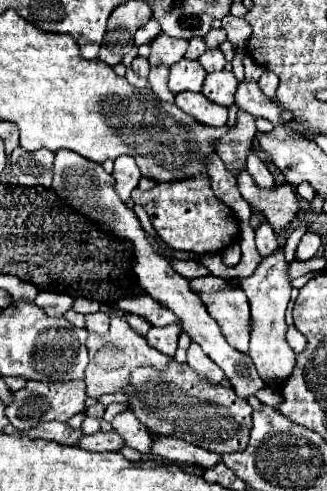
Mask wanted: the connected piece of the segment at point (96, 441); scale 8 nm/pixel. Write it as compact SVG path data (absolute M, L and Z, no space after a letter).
M96 432L92 436L82 436L78 446L88 452L120 452L124 448L124 440L116 432Z

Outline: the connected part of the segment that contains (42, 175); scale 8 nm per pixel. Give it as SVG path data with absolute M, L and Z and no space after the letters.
M18 146L12 152L10 162L12 162L12 170L14 170L20 186L44 186L44 188L50 188L54 152L44 150L44 148L28 152L22 146Z

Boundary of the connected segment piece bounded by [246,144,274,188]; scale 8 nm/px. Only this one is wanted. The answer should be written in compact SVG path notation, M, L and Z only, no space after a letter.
M252 144L250 152L248 152L248 158L246 158L246 166L248 166L248 172L252 174L254 182L260 186L260 188L272 188L272 174L268 172L268 166L262 162L262 158L258 156L256 152L256 146Z

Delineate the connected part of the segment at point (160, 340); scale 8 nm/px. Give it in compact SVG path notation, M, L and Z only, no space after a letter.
M170 324L170 326L164 326L164 328L150 328L148 334L146 334L146 340L158 352L174 356L176 348L178 348L180 334L182 334L180 326L178 324Z

